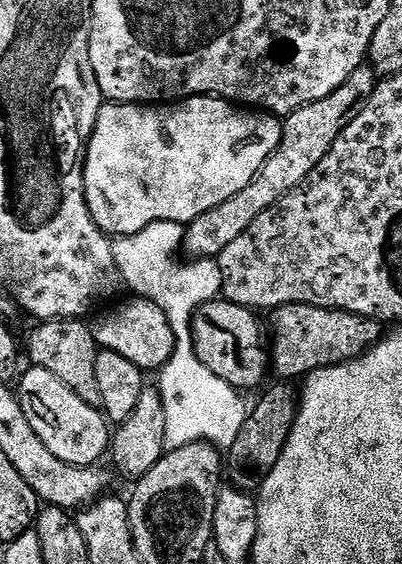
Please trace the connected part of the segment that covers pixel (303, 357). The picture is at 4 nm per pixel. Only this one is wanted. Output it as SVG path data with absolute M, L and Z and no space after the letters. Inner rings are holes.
M295 303L275 308L271 315L270 367L284 381L300 381L318 369L354 361L375 347L382 338L379 319L362 317L349 311Z

